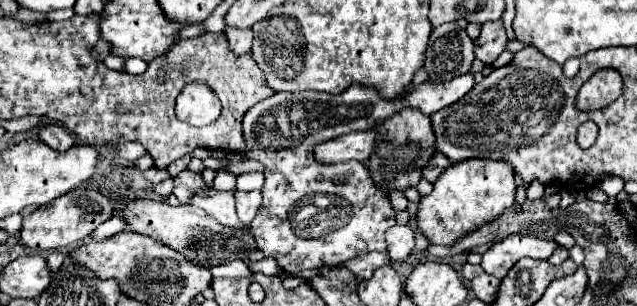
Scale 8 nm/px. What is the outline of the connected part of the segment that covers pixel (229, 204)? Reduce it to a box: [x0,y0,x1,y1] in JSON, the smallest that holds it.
[188,186,246,228]

